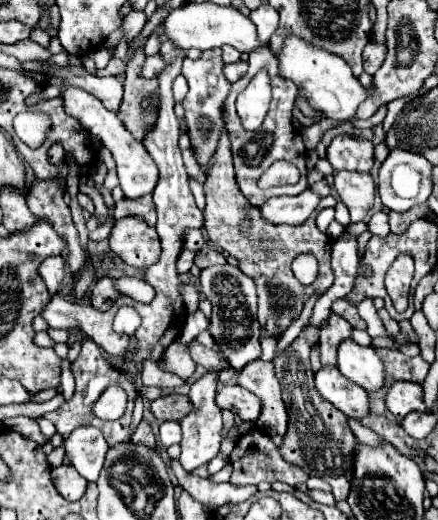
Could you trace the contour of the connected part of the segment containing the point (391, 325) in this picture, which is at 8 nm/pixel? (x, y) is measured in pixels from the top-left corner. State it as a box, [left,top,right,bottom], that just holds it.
[378,308,400,336]

